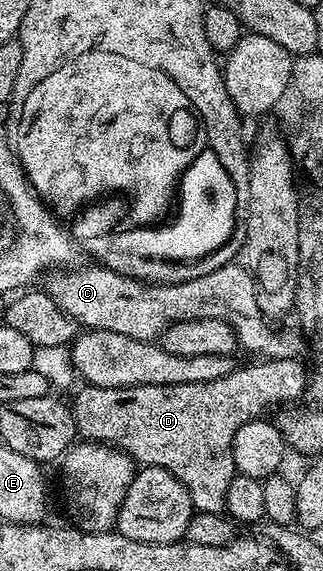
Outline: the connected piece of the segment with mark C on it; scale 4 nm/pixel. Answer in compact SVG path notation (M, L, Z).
M101 263L90 264L86 269L69 267L64 271L53 271L47 277L49 297L86 330L115 331L131 339L156 342L166 329L180 321L215 319L227 323L237 336L238 346L254 353L257 359L297 357L307 344L300 332L285 333L280 337L269 326L272 325L270 318L265 317L259 307L257 283L240 263L230 263L207 275L199 275L199 279L187 279L174 285L151 285L145 279L136 281L133 277L124 277L116 273L121 272L116 268Z

